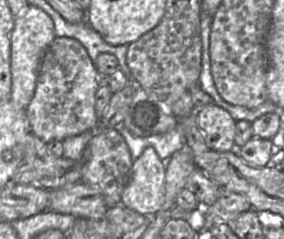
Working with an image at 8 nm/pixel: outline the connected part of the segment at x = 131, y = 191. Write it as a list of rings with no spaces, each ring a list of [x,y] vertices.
[[[152,147],[133,161],[121,203],[145,216],[157,213],[165,200],[165,162]]]

